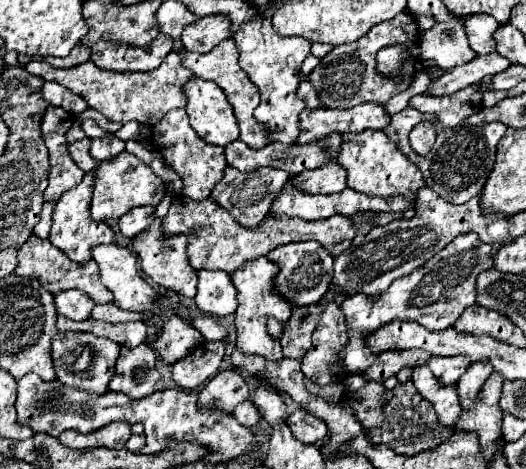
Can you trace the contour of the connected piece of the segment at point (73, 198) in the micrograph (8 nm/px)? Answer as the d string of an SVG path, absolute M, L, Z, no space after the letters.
M92 171L84 175L82 183L78 183L78 185L72 187L72 189L68 189L68 191L60 197L60 201L58 201L58 205L56 205L54 213L52 213L54 223L52 223L52 231L50 231L50 237L48 237L48 239L50 239L58 249L62 249L72 261L78 261L78 263L90 261L94 247L98 247L98 245L108 245L108 243L116 243L114 231L112 231L104 221L94 221L94 219L90 219L90 211L88 211L90 199L92 199Z

